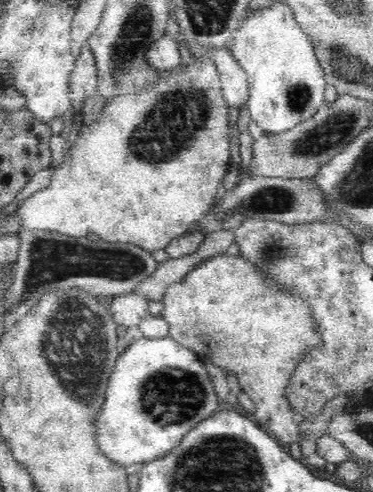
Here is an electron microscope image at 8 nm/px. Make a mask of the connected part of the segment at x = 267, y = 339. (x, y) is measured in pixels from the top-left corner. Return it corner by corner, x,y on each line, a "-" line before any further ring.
228,253
219,254
197,266
182,284
172,286
162,303
164,312
161,317
169,324
169,334
173,340
194,351
200,356
200,360
235,374
240,388
255,404
253,416
256,424
263,428
267,435
285,444
301,440
299,426
293,420
294,412
289,400
284,396
284,386
303,352
315,346
315,340
319,340
319,336
311,332
313,319
309,320
311,313
307,312
307,304
301,304
299,299
287,300
287,296
275,296
275,292
267,292
267,288
259,284
259,276
251,272
250,264
242,260
241,256

